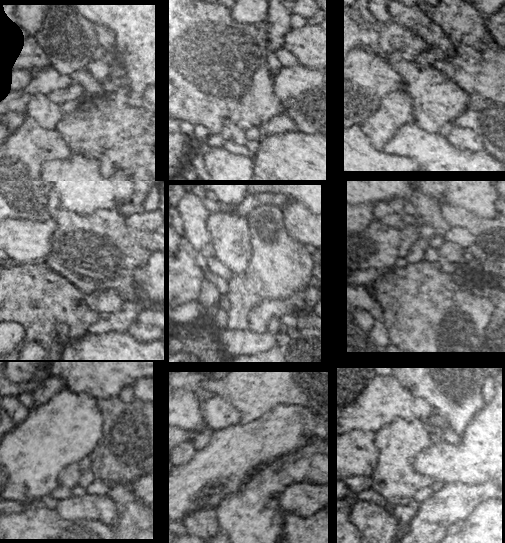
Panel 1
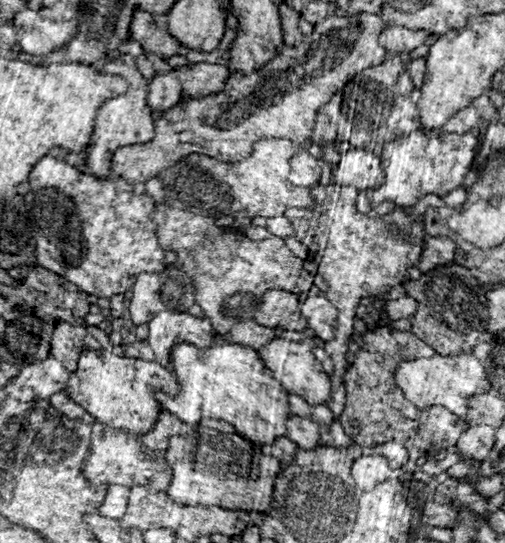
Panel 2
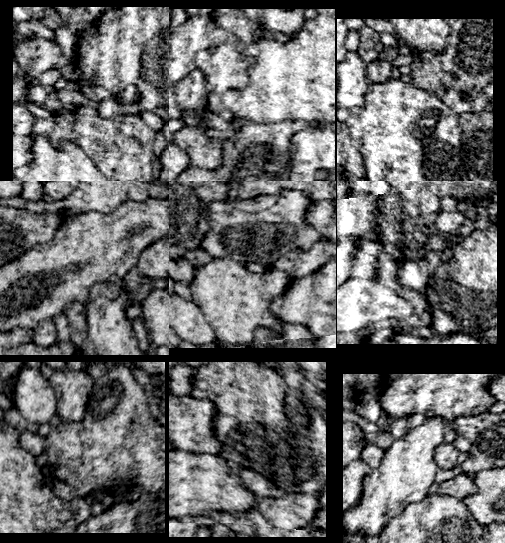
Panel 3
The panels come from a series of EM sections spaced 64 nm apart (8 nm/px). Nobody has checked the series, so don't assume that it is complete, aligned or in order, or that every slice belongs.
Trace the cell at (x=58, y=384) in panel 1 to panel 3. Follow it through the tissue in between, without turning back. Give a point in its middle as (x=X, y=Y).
(x=401, y=426)

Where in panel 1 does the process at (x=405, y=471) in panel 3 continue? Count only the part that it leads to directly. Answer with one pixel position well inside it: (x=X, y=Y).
(x=69, y=429)

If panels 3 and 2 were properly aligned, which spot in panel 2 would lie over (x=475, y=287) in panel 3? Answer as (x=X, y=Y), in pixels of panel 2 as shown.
(x=390, y=248)

